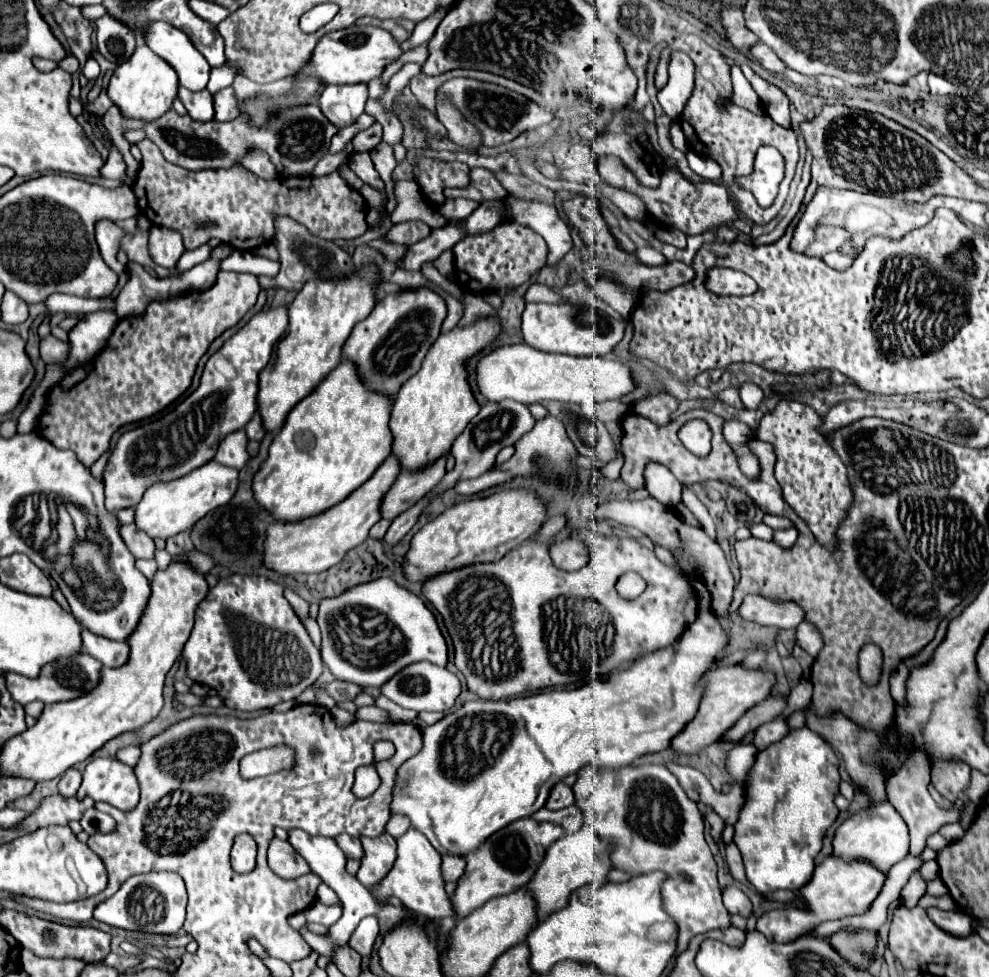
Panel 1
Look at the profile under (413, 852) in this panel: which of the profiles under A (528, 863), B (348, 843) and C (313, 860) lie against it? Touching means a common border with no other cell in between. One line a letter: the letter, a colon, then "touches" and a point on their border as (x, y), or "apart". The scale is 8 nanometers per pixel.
A: touches (451, 906)
B: apart
C: touches (375, 899)

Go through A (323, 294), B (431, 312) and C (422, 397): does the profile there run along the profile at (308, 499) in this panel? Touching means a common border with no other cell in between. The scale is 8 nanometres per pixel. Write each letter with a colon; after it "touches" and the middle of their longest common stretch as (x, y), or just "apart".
A: touches (308, 394)
B: touches (363, 383)
C: touches (389, 428)

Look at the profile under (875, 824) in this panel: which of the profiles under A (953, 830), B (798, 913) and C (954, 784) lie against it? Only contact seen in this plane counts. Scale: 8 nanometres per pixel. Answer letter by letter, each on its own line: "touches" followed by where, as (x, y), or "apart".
A: apart
B: touches (859, 860)
C: apart

